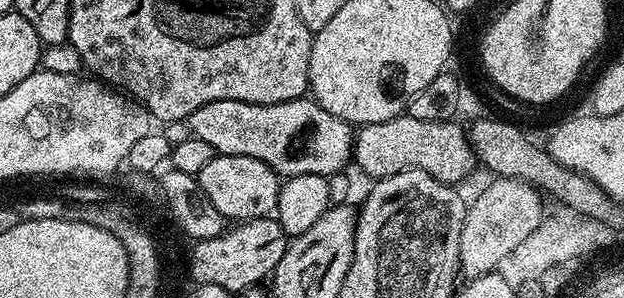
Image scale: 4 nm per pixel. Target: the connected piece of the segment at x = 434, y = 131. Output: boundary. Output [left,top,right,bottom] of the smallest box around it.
[354,116,477,184]

